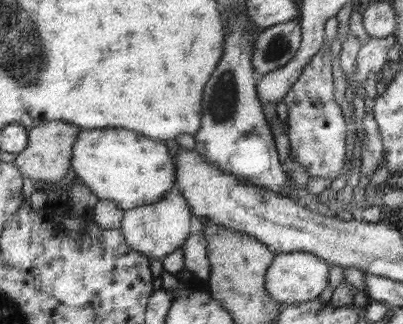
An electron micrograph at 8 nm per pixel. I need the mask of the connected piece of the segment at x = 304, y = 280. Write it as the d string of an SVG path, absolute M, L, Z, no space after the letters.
M295 251L276 254L265 275L265 287L275 300L284 304L302 303L316 299L328 285L329 263L310 252Z

